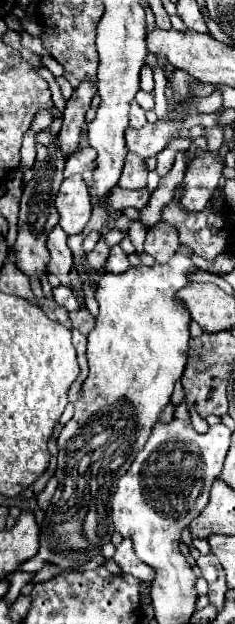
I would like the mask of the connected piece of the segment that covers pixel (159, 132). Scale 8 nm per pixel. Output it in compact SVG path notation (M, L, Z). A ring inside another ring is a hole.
M168 112L166 120L158 120L156 124L146 124L140 130L126 130L124 140L126 140L128 152L138 154L140 158L156 156L158 150L164 150L168 136L174 132L178 134L178 130L180 130L180 126L188 114L192 114L192 112L186 112L182 118L172 120L172 114Z

